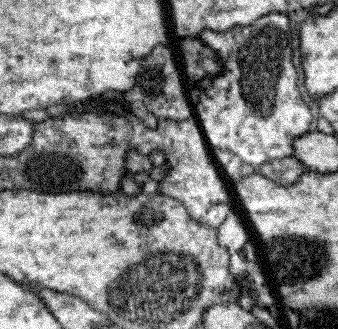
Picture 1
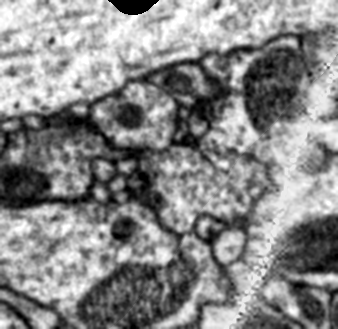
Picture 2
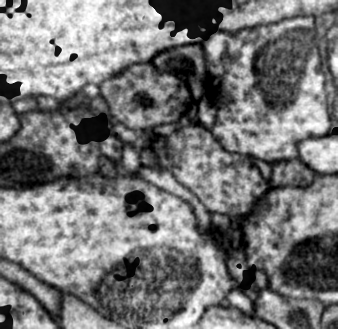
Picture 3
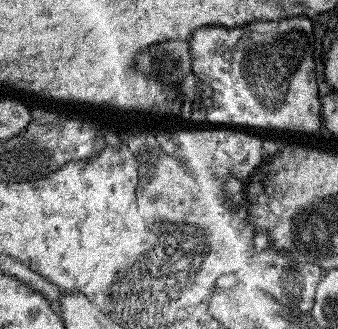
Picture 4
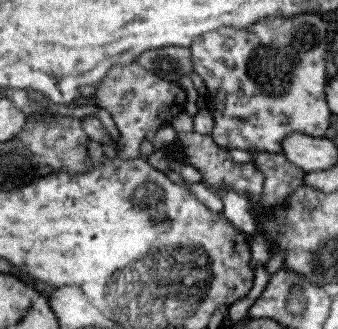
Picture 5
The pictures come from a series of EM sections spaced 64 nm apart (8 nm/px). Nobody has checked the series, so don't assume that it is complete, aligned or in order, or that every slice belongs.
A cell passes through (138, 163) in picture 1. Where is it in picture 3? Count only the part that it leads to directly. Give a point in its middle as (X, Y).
(112, 147)

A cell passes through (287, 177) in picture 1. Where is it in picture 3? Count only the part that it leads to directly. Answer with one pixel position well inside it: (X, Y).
(292, 173)

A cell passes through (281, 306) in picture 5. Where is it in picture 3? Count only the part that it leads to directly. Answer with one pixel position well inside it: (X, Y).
(299, 320)

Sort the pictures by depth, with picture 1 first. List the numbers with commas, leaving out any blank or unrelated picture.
1, 2, 3, 4, 5

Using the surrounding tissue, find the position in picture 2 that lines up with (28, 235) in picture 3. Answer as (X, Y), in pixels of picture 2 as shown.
(17, 254)

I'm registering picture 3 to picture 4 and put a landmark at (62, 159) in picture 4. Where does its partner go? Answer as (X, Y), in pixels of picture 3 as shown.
(54, 169)

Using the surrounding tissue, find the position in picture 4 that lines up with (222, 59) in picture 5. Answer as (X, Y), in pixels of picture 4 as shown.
(215, 56)

